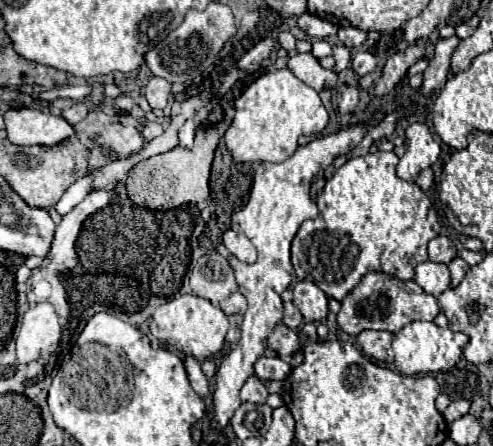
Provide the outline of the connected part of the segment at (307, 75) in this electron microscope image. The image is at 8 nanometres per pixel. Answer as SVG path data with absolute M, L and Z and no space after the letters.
M298 53L298 55L290 57L288 67L300 81L308 83L316 91L334 89L334 85L338 83L338 75L334 71L320 67L316 57L312 57L310 53Z

